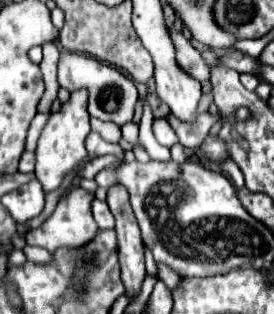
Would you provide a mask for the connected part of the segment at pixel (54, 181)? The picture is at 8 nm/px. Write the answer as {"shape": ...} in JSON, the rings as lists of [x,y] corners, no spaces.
{"shape":[[[81,88],[81,90],[71,92],[69,100],[63,102],[57,112],[51,112],[51,116],[39,136],[37,150],[35,150],[35,154],[37,154],[35,174],[37,174],[39,182],[43,184],[45,192],[55,190],[63,182],[65,174],[69,170],[73,170],[81,160],[87,158],[85,138],[89,132],[91,132],[91,126],[89,126],[89,112],[87,112],[87,90]]]}

